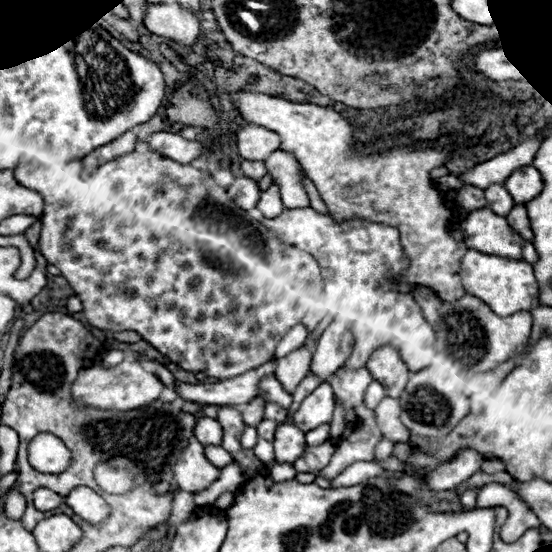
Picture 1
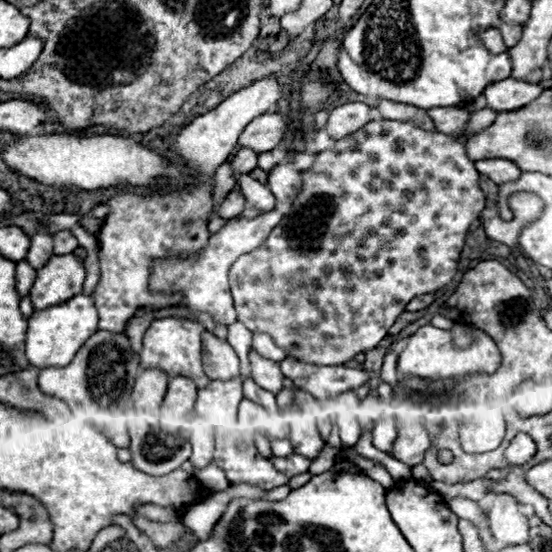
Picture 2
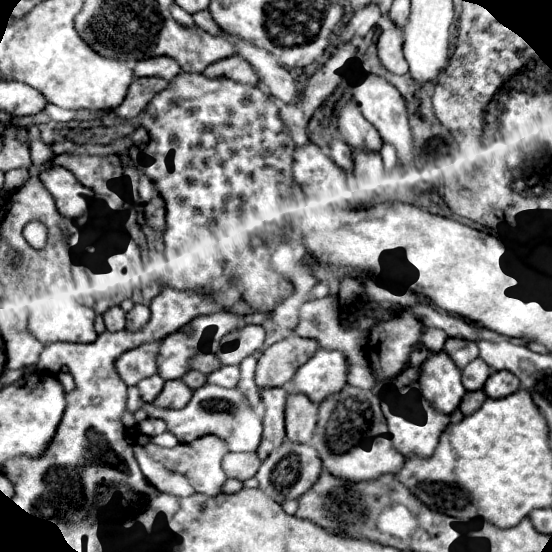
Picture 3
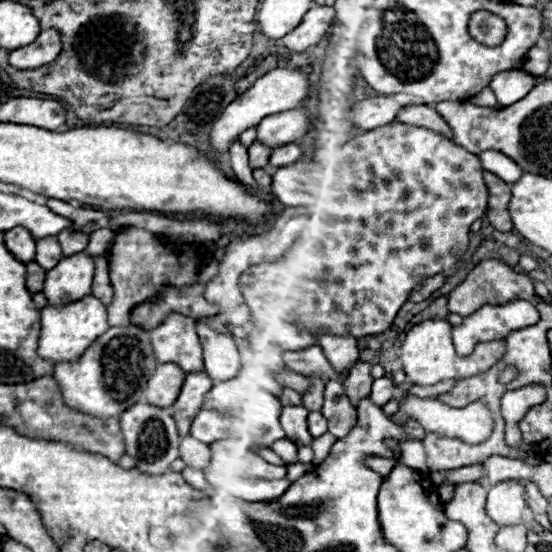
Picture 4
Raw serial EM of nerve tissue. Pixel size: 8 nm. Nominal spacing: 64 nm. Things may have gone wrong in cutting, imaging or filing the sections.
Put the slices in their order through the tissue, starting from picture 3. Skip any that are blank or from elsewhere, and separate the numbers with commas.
3, 4, 2, 1

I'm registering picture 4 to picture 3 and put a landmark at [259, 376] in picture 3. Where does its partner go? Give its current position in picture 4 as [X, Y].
[228, 369]

